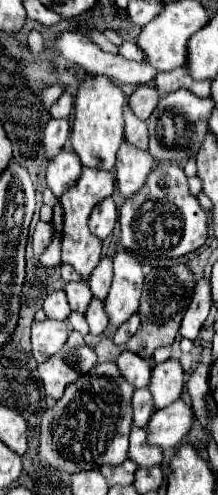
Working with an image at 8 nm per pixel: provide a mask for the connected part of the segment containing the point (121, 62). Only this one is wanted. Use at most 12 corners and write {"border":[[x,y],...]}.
{"border":[[78,31],[64,33],[56,47],[66,61],[90,75],[148,85],[158,73],[104,53]]}

